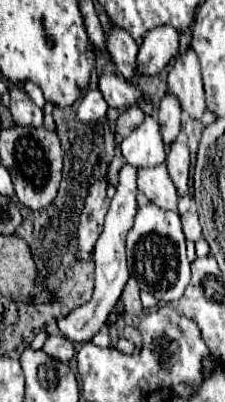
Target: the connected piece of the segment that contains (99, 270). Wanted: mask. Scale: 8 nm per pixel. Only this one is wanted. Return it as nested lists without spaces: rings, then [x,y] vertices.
[[[123,166],[119,172],[119,186],[115,196],[111,198],[111,206],[109,212],[105,216],[105,228],[103,234],[99,236],[97,244],[95,244],[95,292],[93,298],[89,302],[85,302],[83,306],[79,306],[73,314],[69,314],[67,318],[61,320],[61,332],[69,338],[69,340],[77,340],[77,342],[89,342],[91,336],[95,332],[99,332],[99,328],[105,324],[111,308],[115,306],[115,302],[119,300],[127,280],[129,280],[129,270],[127,270],[127,260],[125,260],[125,250],[123,250],[123,242],[125,242],[125,234],[131,228],[131,222],[135,218],[135,210],[137,210],[137,200],[135,200],[135,192],[137,192],[137,170],[133,166]]]

